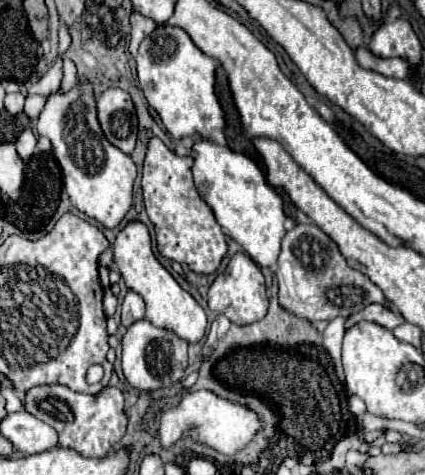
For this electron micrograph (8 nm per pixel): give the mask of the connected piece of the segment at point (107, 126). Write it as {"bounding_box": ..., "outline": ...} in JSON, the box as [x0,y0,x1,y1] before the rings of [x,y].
{"bounding_box":[97,87,137,155],"outline":[[[119,87],[103,91],[97,99],[97,115],[105,137],[131,155],[137,141],[137,113],[131,95]]]}

